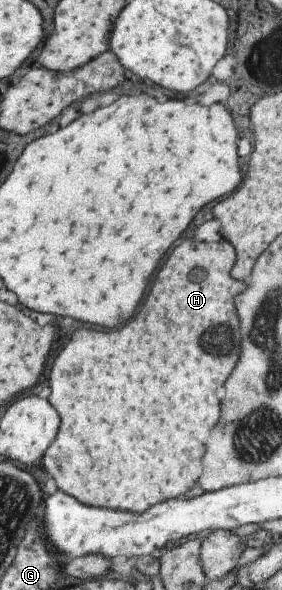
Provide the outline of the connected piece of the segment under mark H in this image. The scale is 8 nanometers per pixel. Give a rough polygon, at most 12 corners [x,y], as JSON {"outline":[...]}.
{"outline":[[183,240],[49,370],[57,490],[183,497],[239,354],[233,246]]}

